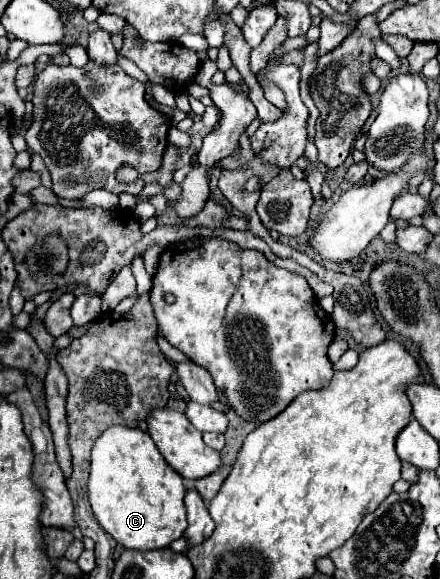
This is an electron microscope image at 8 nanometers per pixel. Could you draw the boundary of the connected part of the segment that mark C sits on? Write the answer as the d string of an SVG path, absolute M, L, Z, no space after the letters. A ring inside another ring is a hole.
M112 426L96 440L90 456L88 500L100 526L124 548L156 550L178 540L186 530L186 484L168 466L148 432Z

